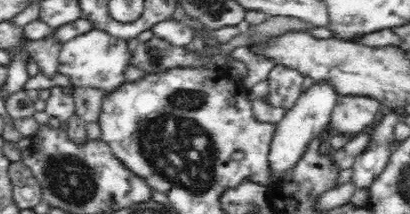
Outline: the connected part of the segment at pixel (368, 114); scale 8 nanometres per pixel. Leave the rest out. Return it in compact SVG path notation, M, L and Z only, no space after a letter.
M338 96L330 113L329 131L339 134L360 133L374 122L380 105L378 100L368 97Z

